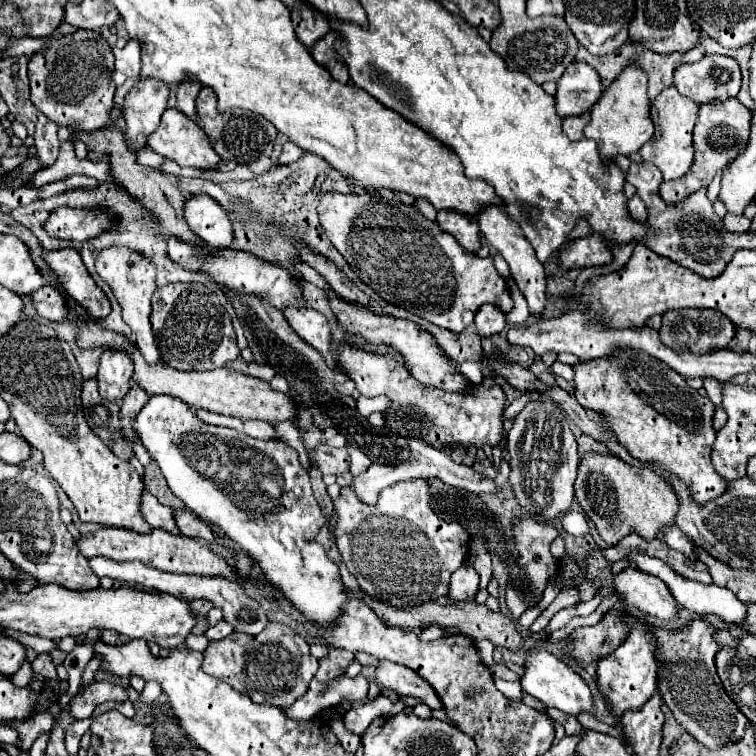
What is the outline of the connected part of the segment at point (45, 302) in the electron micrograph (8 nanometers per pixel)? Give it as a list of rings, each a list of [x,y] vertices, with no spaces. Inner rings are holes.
[[[43,285],[35,293],[31,293],[33,305],[37,313],[49,321],[63,321],[67,319],[67,305],[63,295],[53,285]]]

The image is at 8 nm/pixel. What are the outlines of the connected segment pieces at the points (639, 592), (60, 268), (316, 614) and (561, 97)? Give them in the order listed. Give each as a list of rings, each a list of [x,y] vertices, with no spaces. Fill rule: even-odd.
[[[625,569],[613,577],[613,587],[631,611],[641,609],[659,619],[671,619],[677,613],[677,603],[667,585],[653,575],[637,569]]]
[[[59,249],[45,253],[47,265],[55,271],[63,289],[87,309],[87,313],[95,319],[103,319],[111,313],[111,303],[105,293],[95,285],[91,275],[87,273],[81,255],[77,249]]]
[[[153,395],[135,419],[137,435],[147,447],[149,455],[157,461],[169,489],[201,519],[219,525],[239,549],[247,551],[261,567],[263,577],[279,589],[307,619],[319,627],[329,627],[341,615],[347,603],[339,567],[329,561],[327,551],[317,543],[317,533],[327,525],[327,517],[311,491],[307,469],[299,461],[299,453],[279,439],[261,441],[235,429],[223,429],[203,423],[195,411],[177,397]]]
[[[575,61],[565,69],[563,77],[559,79],[555,93],[557,113],[561,117],[581,115],[595,105],[601,93],[603,89],[599,73],[595,73],[595,69],[591,69],[587,63]]]

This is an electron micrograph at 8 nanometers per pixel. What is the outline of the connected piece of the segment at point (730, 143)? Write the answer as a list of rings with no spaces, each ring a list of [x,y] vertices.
[[[727,99],[721,103],[701,103],[699,117],[693,129],[693,147],[695,147],[693,165],[687,171],[687,177],[681,177],[679,181],[671,181],[671,183],[661,183],[659,193],[663,201],[679,203],[685,197],[689,197],[693,191],[701,187],[709,187],[715,173],[721,171],[731,159],[735,159],[747,147],[749,129],[751,129],[751,111],[743,107],[737,99]]]

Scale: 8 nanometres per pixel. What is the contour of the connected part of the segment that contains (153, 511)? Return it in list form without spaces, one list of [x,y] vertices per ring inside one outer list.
[[[143,491],[143,499],[141,499],[141,511],[145,521],[151,527],[159,527],[165,529],[173,535],[179,535],[179,529],[175,525],[175,517],[173,517],[173,509],[161,505],[149,491]]]

